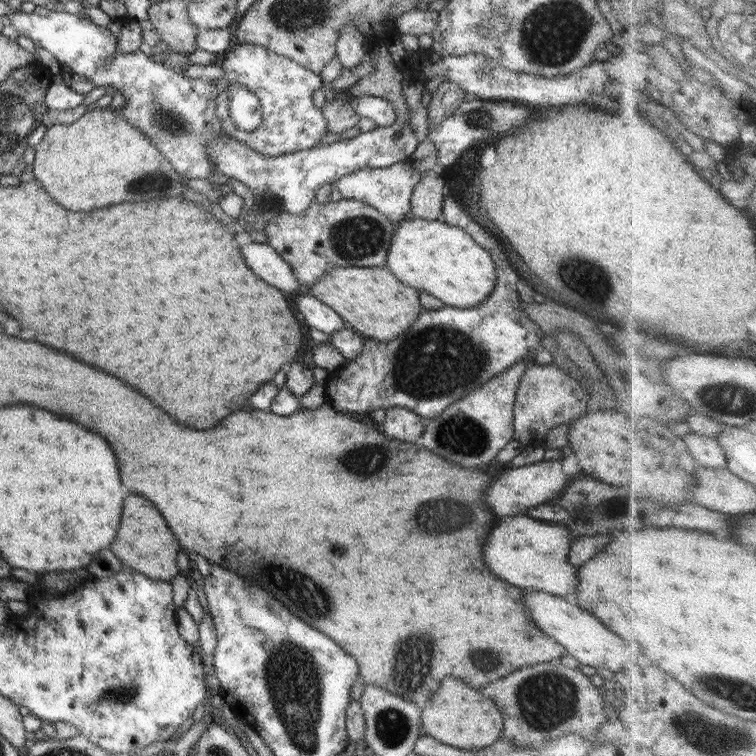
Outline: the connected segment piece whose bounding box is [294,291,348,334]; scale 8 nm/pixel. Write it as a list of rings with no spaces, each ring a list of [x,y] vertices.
[[[307,291],[296,294],[294,304],[296,304],[296,310],[298,310],[300,316],[304,318],[305,324],[309,327],[314,326],[314,328],[322,330],[326,334],[348,327],[337,312],[314,298]]]

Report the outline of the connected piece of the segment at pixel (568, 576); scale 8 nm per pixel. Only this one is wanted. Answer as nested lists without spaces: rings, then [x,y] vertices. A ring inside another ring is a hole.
[[[526,515],[499,517],[484,543],[484,562],[502,580],[526,591],[549,592],[573,600],[577,567],[567,561],[573,540],[568,526],[548,523]]]

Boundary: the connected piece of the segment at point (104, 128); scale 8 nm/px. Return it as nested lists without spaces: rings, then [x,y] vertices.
[[[93,106],[70,126],[56,124],[48,127],[44,138],[36,145],[36,158],[32,166],[34,178],[42,182],[44,190],[54,198],[54,202],[74,212],[90,212],[120,202],[144,202],[180,196],[184,185],[181,176],[152,145],[152,141],[126,122],[120,110],[112,107],[101,109]]]

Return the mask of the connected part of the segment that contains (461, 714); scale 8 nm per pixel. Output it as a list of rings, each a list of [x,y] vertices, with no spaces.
[[[444,678],[432,700],[421,705],[422,733],[460,750],[479,750],[495,744],[503,736],[504,724],[497,704],[456,678]]]

